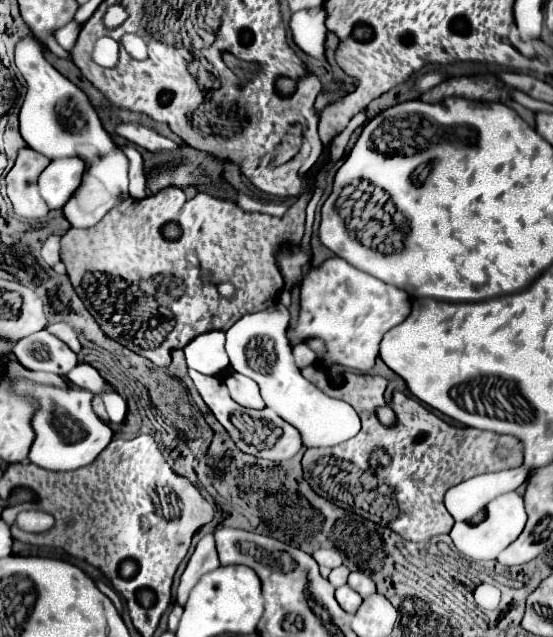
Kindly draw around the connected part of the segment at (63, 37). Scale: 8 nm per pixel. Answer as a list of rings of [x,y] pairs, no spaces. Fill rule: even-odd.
[[[72,19],[70,23],[66,23],[64,27],[60,27],[60,29],[54,31],[54,39],[56,39],[62,47],[74,47],[76,41],[78,41],[80,29],[82,29],[82,25]]]

